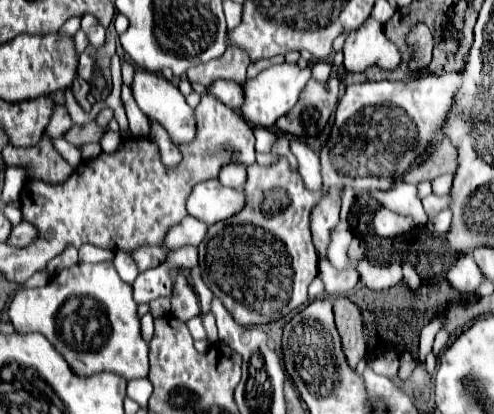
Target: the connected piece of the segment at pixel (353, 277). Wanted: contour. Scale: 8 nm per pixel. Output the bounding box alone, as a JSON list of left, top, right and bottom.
[319,261,359,295]

